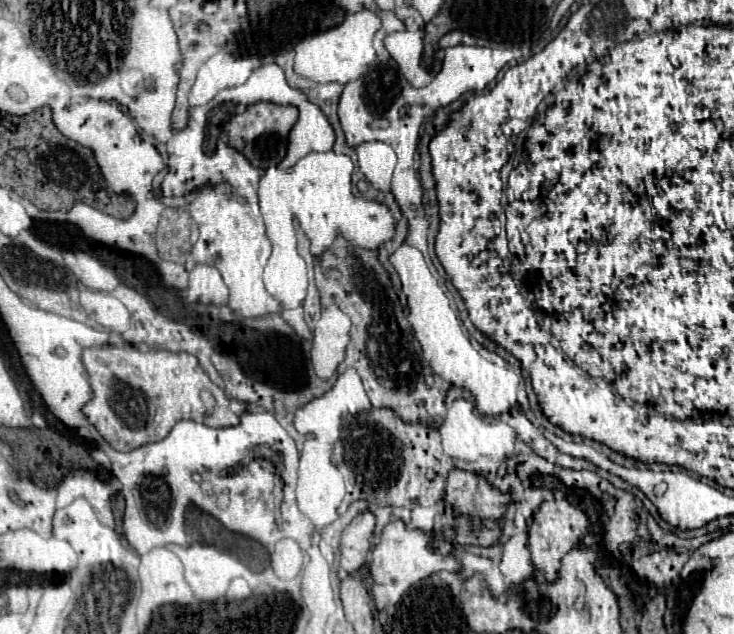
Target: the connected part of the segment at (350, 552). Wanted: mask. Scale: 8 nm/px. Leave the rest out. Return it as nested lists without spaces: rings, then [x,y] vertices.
[[[364,511],[362,515],[358,515],[356,519],[352,519],[352,523],[344,529],[342,533],[342,569],[348,575],[356,575],[358,569],[364,565],[366,555],[370,551],[370,537],[374,531],[374,515],[370,511]]]

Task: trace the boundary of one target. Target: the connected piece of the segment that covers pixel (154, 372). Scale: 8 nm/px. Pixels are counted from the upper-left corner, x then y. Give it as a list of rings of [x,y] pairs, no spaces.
[[[104,345],[104,347],[84,349],[82,363],[86,367],[90,387],[94,391],[94,397],[82,407],[82,413],[88,419],[88,423],[92,423],[96,431],[116,451],[132,451],[146,443],[164,439],[180,419],[192,419],[208,427],[226,427],[226,425],[238,423],[238,415],[230,411],[230,401],[226,393],[210,381],[206,371],[200,367],[198,359],[190,353],[184,353],[184,351],[172,353],[166,349],[136,351],[136,349]]]

